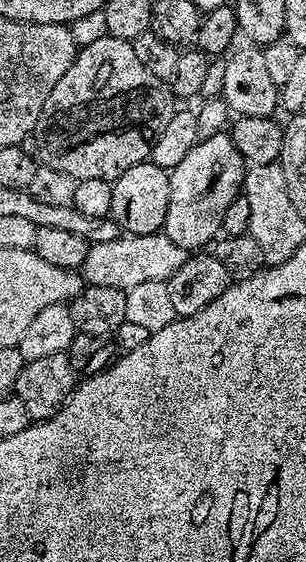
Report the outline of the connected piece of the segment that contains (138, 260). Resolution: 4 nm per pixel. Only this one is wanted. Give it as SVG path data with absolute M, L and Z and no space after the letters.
M162 232L157 234L127 234L117 240L92 242L81 267L81 277L88 286L104 286L128 290L137 288L137 284L166 282L185 264L189 252L181 244L173 244L169 236Z

